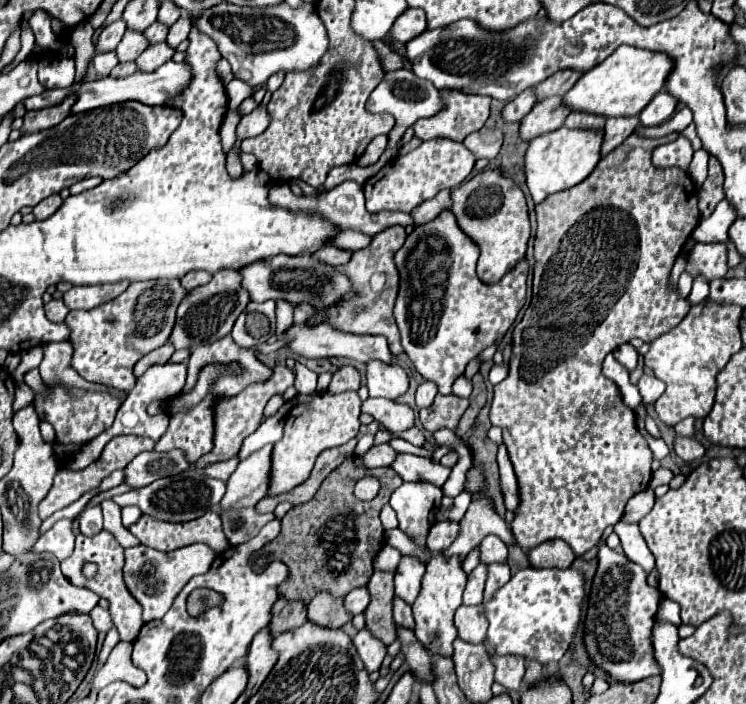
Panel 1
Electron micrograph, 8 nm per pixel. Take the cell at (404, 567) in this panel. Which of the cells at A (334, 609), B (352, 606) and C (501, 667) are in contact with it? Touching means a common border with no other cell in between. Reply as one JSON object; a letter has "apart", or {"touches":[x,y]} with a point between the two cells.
{"A":"apart","B":"apart","C":"apart"}

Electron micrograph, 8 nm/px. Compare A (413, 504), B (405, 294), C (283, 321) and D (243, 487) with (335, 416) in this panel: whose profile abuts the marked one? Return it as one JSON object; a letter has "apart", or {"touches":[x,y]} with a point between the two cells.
{"A":"apart","B":"apart","C":"apart","D":{"touches":[268,470]}}

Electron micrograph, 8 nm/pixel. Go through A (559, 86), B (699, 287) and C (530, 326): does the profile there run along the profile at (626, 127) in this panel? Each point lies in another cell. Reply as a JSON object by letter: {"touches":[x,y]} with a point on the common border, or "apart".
{"A":"apart","B":"apart","C":{"touches":[617,145]}}

